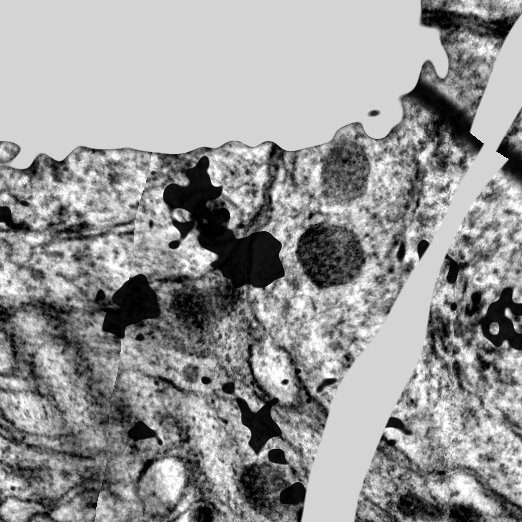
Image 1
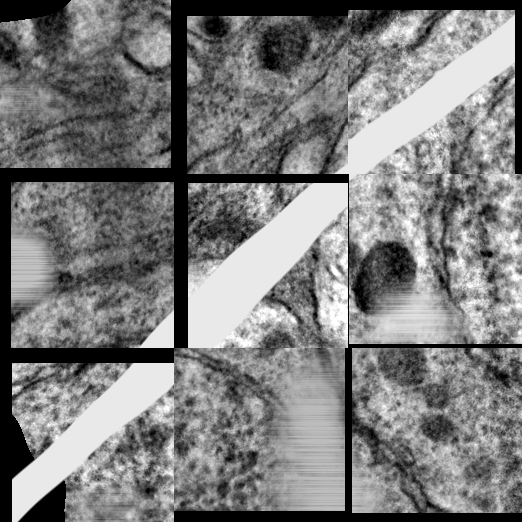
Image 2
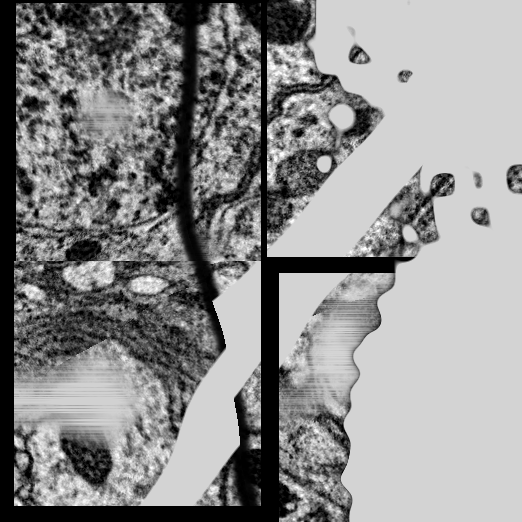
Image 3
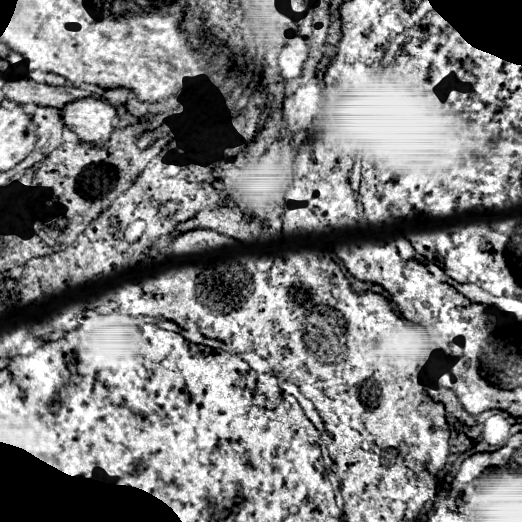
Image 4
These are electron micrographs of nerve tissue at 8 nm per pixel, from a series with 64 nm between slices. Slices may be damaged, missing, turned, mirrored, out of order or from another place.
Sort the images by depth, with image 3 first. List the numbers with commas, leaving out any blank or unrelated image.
3, 4, 2, 1

